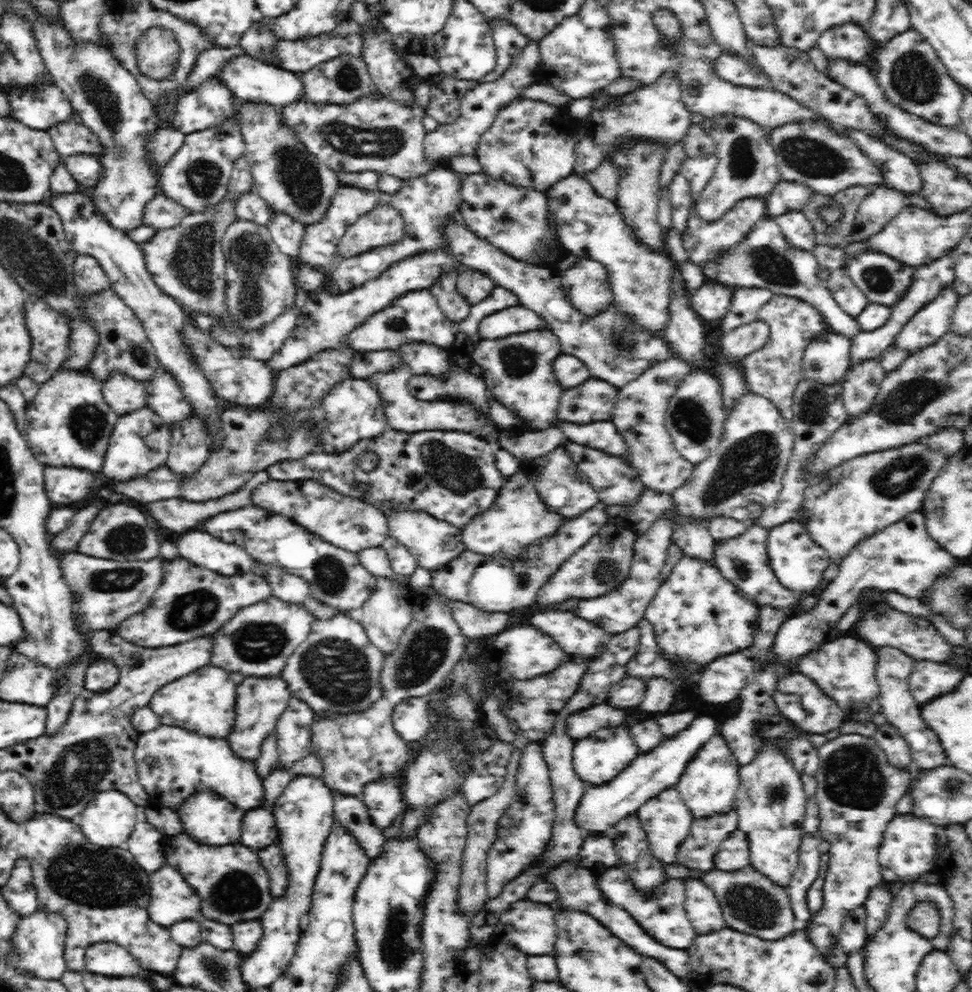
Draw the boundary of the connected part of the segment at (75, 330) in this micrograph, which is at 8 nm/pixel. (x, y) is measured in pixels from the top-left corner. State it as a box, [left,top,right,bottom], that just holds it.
[60,320,98,371]

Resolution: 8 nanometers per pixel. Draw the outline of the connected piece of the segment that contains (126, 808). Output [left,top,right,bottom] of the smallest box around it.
[78,791,141,846]

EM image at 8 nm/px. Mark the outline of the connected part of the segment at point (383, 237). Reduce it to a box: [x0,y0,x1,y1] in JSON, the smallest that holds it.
[338,205,404,257]

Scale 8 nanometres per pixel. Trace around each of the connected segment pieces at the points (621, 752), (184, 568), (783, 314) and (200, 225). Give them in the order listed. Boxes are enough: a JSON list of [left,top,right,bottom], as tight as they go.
[[572,726,640,786],[115,556,273,648],[743,295,828,424],[140,156,253,347]]

